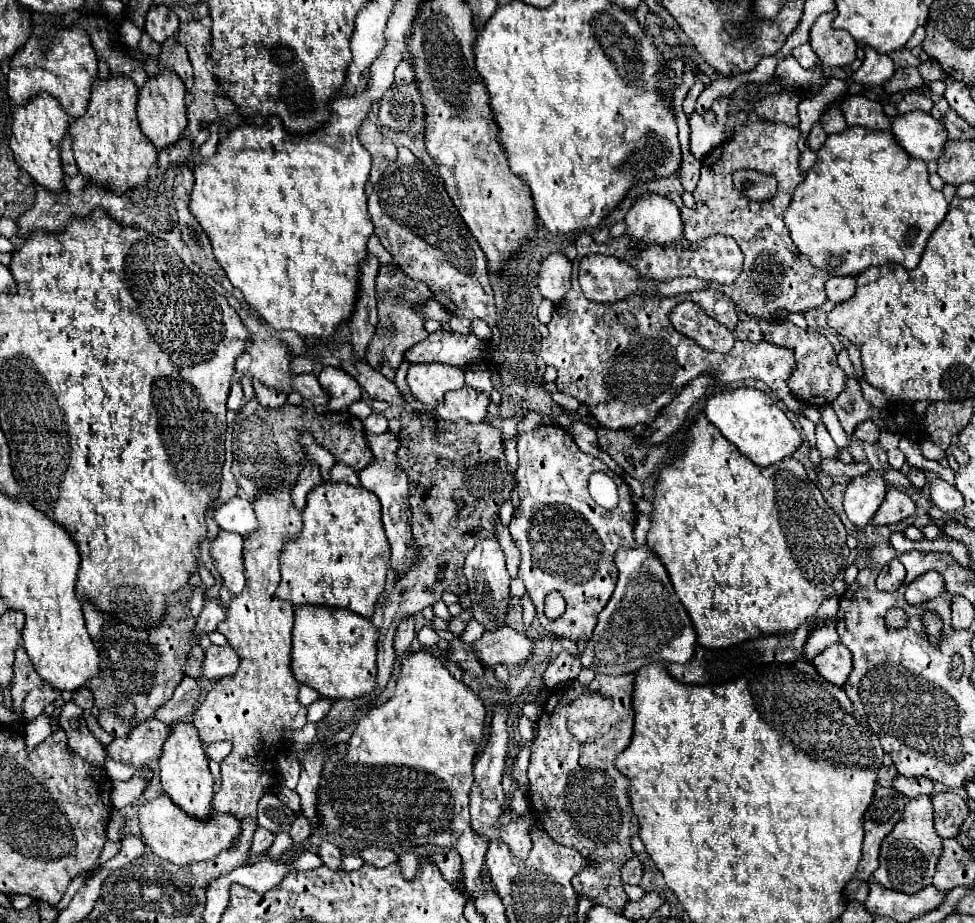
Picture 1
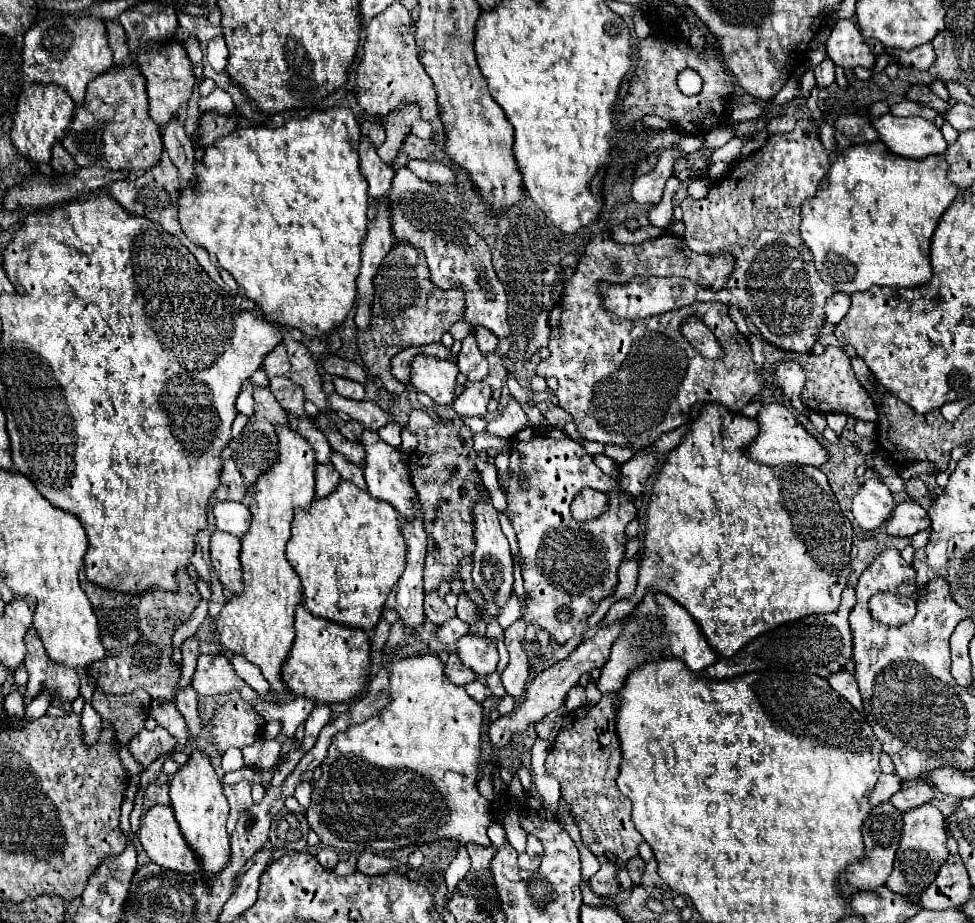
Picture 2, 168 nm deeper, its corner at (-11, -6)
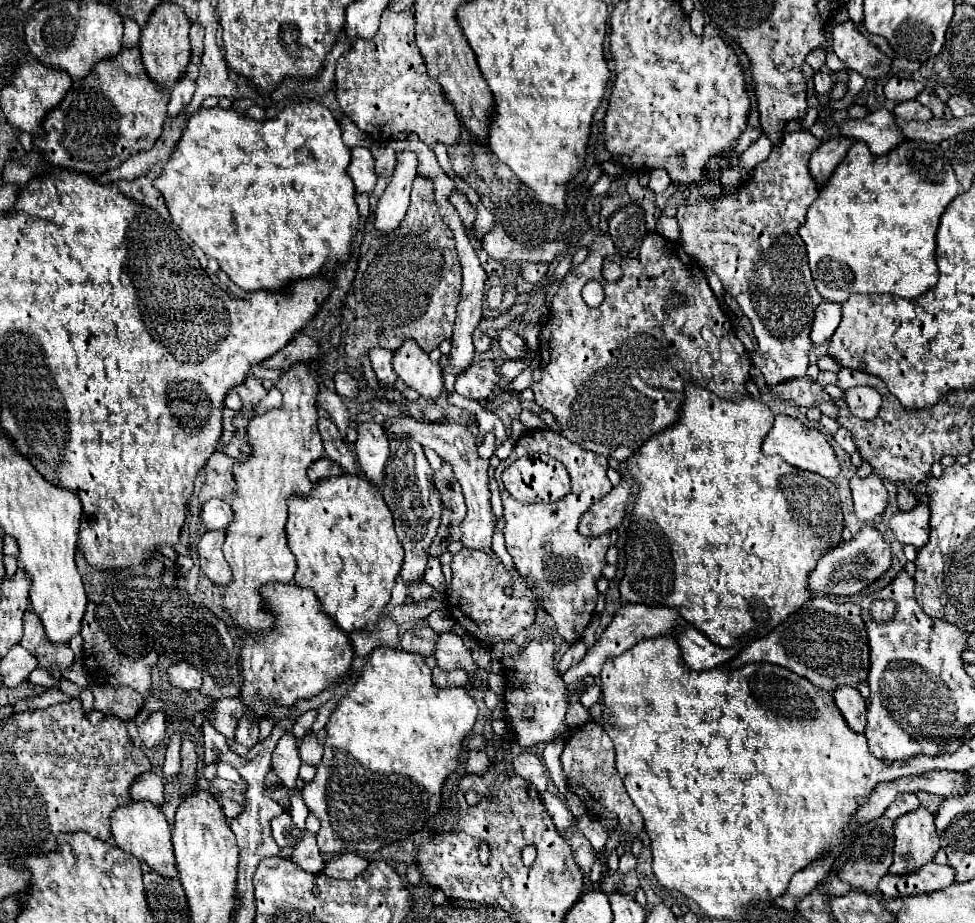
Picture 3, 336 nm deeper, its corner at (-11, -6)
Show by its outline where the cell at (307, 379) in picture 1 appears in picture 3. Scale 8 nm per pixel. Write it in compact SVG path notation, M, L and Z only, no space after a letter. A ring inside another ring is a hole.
M395 414L395 416L385 416L383 430L389 434L397 434L397 436L411 436L421 446L435 450L441 458L445 458L453 466L455 478L459 480L459 484L463 488L463 496L465 496L465 504L467 504L467 516L461 524L461 532L463 532L461 542L465 548L477 548L481 552L491 554L493 552L491 540L493 540L493 530L495 530L495 512L491 508L491 490L489 490L489 476L487 476L489 460L479 458L475 440L467 432L467 428L461 424L427 424L427 422L419 422L411 416Z

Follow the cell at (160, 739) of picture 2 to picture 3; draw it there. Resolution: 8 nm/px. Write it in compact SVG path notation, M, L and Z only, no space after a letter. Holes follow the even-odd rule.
M153 712L147 722L139 728L139 738L145 748L157 748L163 744L167 732L165 732L165 712Z

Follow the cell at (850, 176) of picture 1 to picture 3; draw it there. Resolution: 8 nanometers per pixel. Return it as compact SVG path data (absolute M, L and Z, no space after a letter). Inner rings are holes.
M907 140L907 142L899 144L895 150L891 150L889 154L883 154L883 156L875 158L865 142L855 142L849 148L845 160L835 168L835 172L831 174L827 184L821 188L819 198L809 206L807 220L799 228L799 236L803 238L803 242L807 246L809 268L813 272L813 280L815 280L815 286L817 286L819 294L829 302L845 302L847 294L855 294L855 292L857 294L895 294L895 296L911 300L911 298L921 296L929 288L933 288L937 284L937 278L939 278L939 270L937 270L937 264L935 264L935 234L937 234L939 218L941 218L945 206L957 196L957 192L959 192L959 182L953 174L953 168L951 168L949 160L943 156L943 152L939 150L939 146L935 146L935 144L929 144L929 142L919 144L917 140Z

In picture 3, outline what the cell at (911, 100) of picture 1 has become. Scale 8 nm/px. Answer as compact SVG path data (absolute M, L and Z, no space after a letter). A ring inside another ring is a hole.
M907 100L907 102L899 102L895 108L893 108L893 114L897 118L903 118L903 120L919 120L919 122L927 122L933 118L931 110L925 108L923 104L919 104L917 100Z

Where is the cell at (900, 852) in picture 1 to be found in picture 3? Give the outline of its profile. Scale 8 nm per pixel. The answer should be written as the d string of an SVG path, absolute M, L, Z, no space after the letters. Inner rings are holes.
M917 808L895 820L895 856L891 874L903 876L929 864L941 848L935 832L935 816L927 808Z

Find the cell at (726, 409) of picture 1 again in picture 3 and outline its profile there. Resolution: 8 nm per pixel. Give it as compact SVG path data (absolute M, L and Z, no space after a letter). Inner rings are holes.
M777 414L775 416L773 428L769 430L767 438L763 440L763 454L765 456L779 454L791 466L801 468L801 470L809 470L809 472L815 472L815 474L821 474L825 478L835 478L839 474L837 456L835 456L831 444L827 442L825 434L821 434L815 428L809 428L809 426L801 424L797 418L791 418L787 414Z

